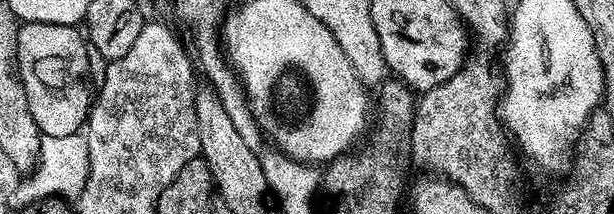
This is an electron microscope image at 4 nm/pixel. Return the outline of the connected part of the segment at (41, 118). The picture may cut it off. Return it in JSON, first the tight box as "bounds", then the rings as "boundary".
{"bounds":[18,24,92,138],"boundary":[[[27,24],[25,27],[19,28],[18,31],[18,70],[22,76],[22,82],[24,83],[24,91],[28,95],[28,107],[30,108],[30,114],[32,115],[32,119],[38,124],[38,132],[43,138],[67,137],[68,135],[79,132],[79,130],[85,126],[86,118],[90,112],[92,93],[88,88],[86,64],[88,45],[81,36],[78,38],[74,32],[75,30],[73,28],[64,25],[44,26],[32,24]]]}

